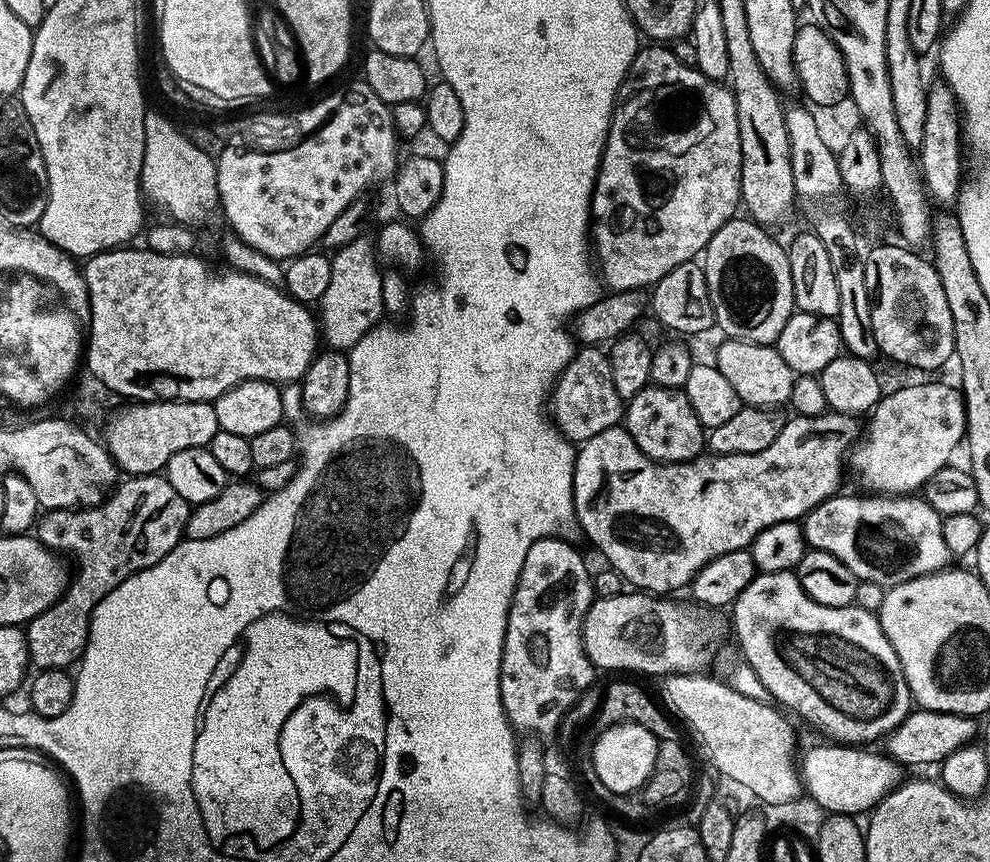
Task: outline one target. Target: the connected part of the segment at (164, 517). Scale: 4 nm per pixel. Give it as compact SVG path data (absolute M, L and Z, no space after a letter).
M164 474L121 479L112 489L112 495L96 508L49 508L41 511L34 525L36 539L57 554L76 556L80 565L74 568L74 575L60 600L42 610L42 614L26 625L31 667L36 670L71 669L83 657L84 647L88 644L88 628L92 625L98 602L102 602L114 586L126 582L126 578L166 558L166 554L185 539L184 527L189 511L186 498L170 486Z

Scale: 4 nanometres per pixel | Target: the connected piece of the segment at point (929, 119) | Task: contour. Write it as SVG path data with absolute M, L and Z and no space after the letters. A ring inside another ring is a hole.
M943 82L928 84L926 98L926 131L918 149L918 169L923 186L930 193L931 199L940 206L955 205L960 197L962 172L960 176L960 156L962 160L962 113L956 102L956 96L950 86Z

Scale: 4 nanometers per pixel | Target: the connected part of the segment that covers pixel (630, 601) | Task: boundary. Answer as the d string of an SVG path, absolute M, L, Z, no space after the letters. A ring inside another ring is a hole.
M625 590L616 596L593 599L583 631L584 653L590 658L593 669L609 668L616 672L612 674L645 672L655 678L677 672L703 673L710 664L708 643L712 640L712 624L708 621L709 613L691 603L675 604L668 599L672 598L661 598L643 590Z

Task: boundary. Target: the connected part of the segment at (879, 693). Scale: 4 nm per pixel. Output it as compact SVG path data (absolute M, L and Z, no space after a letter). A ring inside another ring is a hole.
M795 571L760 572L752 579L750 586L746 586L746 590L742 590L742 594L738 594L738 598L730 606L731 612L732 628L736 631L735 643L743 652L744 657L750 662L750 666L754 666L754 674L758 674L758 678L762 678L762 686L766 686L769 697L777 705L787 709L789 713L797 712L806 723L813 724L824 735L821 737L837 744L868 746L871 745L871 740L877 739L876 741L879 741L887 736L889 732L893 732L906 719L909 712L913 711L914 701L910 690L906 686L906 678L902 674L898 654L894 654L894 646L890 646L890 642L880 625L880 618L877 613L867 612L855 606L835 608L834 606L822 606L818 602L814 602L814 598L810 598L806 594L806 590L802 590Z

